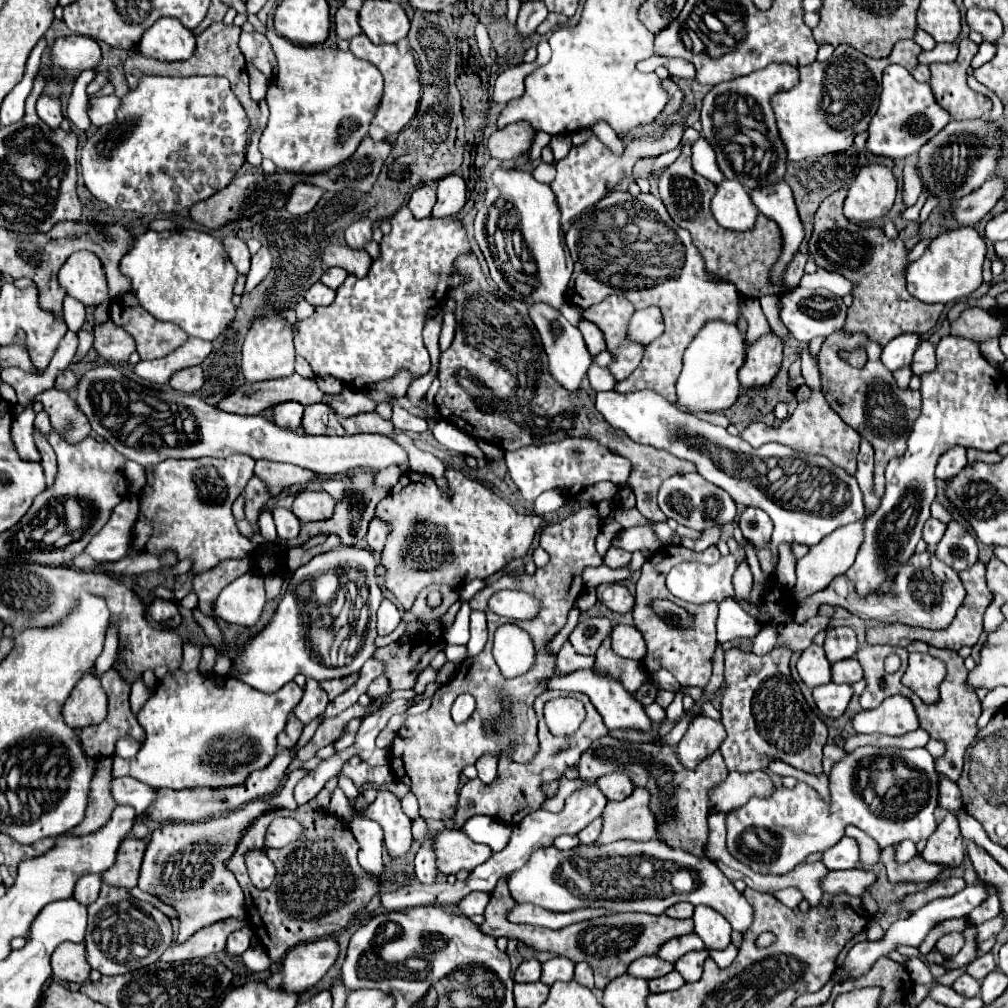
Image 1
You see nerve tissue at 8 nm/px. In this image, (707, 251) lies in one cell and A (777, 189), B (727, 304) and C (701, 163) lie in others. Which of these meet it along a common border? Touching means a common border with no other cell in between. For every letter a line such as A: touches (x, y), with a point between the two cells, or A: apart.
A: touches (781, 249)
B: touches (698, 250)
C: touches (696, 171)

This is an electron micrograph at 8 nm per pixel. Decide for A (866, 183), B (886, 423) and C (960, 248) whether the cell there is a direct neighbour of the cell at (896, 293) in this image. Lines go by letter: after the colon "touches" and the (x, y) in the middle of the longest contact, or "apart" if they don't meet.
A: touches (845, 215)
B: touches (866, 335)
C: touches (913, 295)

